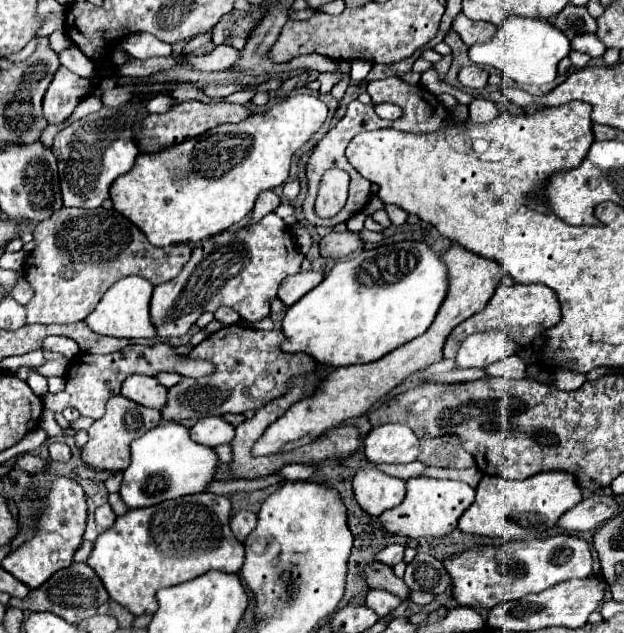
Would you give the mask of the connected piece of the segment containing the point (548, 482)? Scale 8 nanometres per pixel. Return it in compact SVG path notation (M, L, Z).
M537 474L537 478L527 478L527 480L505 480L497 476L483 476L483 480L477 486L475 502L459 518L459 530L467 534L503 538L503 540L543 538L555 528L559 516L563 516L567 510L577 506L581 500L583 500L581 490L577 490L577 482L573 482L569 474Z

